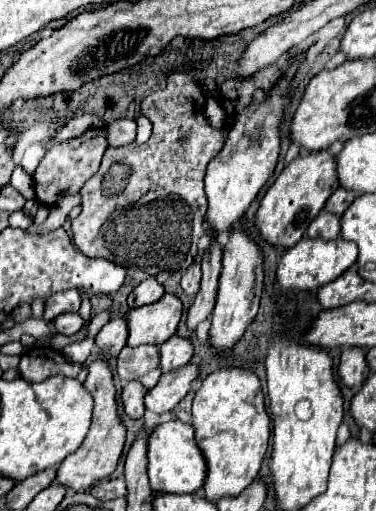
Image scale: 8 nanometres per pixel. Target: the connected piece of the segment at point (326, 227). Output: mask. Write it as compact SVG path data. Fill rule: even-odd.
M322 210L310 224L308 228L308 236L310 238L338 238L340 236L340 216L332 214L328 210Z

